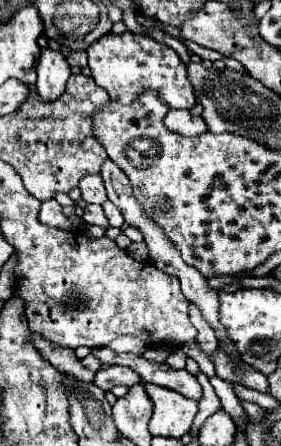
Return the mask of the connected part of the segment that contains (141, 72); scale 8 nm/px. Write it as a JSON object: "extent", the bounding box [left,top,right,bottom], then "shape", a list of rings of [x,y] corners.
{"extent":[87,34,195,108],"shape":[[[105,34],[97,42],[87,48],[89,68],[93,80],[105,88],[115,102],[123,102],[125,106],[135,102],[143,90],[155,90],[159,100],[169,108],[193,108],[195,96],[191,82],[187,78],[187,66],[181,62],[177,52],[163,42],[157,42],[149,34]]]}

